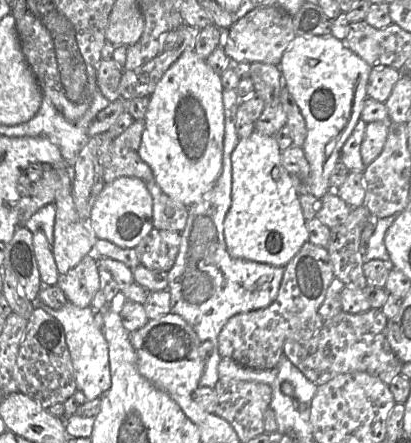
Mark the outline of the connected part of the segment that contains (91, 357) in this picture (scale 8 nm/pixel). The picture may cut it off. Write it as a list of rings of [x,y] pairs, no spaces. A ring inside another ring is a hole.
[[[39,298],[32,302],[36,308],[43,309],[62,324],[74,369],[77,390],[84,394],[86,401],[100,398],[111,386],[111,374],[108,344],[102,329],[95,324],[95,312],[92,307],[79,308],[67,301],[61,309],[57,310],[48,307]]]

